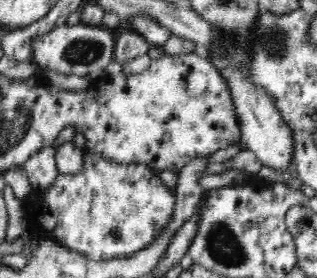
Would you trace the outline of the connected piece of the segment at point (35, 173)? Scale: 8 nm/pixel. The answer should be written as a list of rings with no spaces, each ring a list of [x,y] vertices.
[[[53,145],[42,148],[25,162],[24,170],[33,189],[47,189],[47,187],[51,187],[59,175],[56,169]]]

